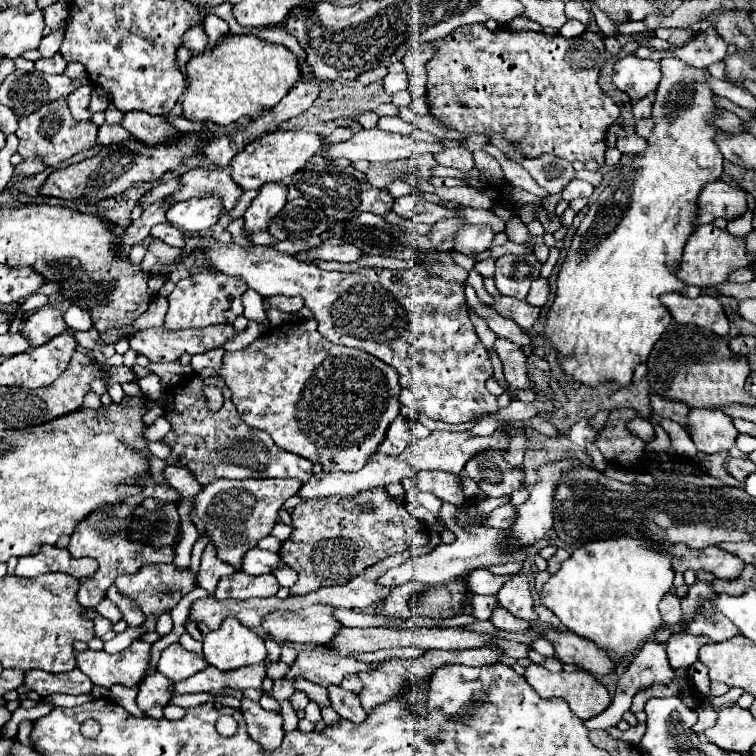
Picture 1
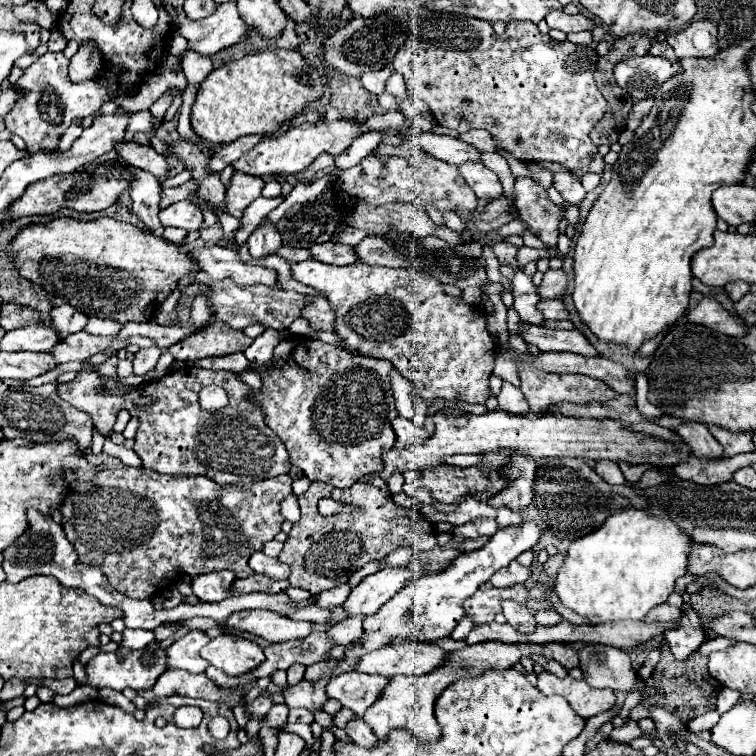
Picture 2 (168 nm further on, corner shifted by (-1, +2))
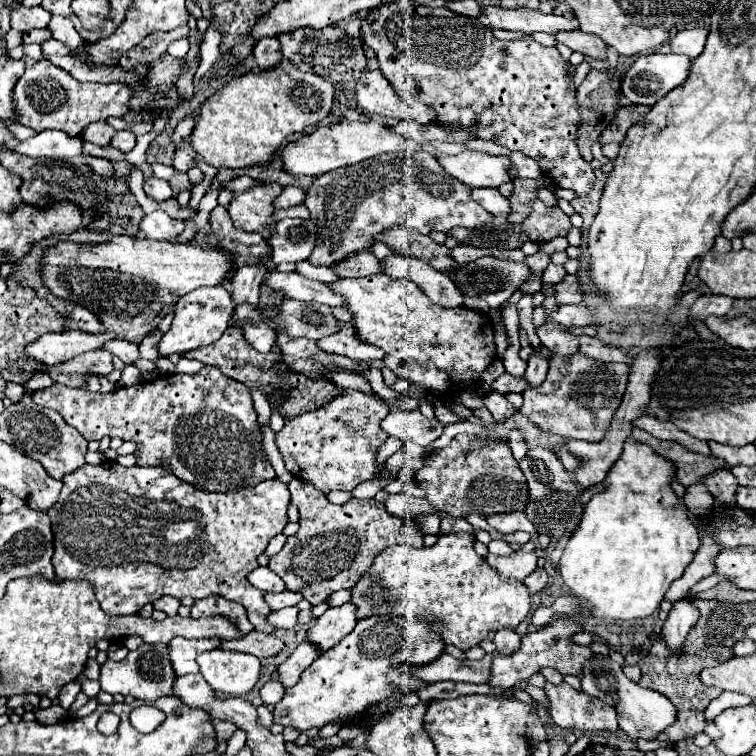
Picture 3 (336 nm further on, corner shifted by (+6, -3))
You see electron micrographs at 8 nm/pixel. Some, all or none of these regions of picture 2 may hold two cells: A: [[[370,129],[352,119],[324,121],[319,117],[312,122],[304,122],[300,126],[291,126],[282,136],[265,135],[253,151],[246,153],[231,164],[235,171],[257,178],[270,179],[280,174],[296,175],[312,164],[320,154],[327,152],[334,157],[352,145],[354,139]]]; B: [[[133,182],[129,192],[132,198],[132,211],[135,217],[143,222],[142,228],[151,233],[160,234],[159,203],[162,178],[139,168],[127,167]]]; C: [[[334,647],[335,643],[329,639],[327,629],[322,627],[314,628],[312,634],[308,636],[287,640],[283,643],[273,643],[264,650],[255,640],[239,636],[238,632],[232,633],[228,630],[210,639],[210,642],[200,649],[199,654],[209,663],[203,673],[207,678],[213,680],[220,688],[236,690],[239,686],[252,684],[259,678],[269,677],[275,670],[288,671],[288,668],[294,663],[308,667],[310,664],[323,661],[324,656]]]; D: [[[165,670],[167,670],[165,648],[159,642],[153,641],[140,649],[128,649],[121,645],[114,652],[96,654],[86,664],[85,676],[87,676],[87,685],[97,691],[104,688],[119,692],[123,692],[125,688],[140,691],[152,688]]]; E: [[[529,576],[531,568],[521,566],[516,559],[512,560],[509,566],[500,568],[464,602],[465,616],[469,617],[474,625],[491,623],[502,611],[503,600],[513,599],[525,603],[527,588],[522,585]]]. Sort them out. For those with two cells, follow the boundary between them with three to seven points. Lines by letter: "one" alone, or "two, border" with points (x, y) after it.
A: one
B: one
C: two, border (263, 650), (264, 658), (259, 664), (242, 674), (226, 674), (211, 664), (209, 665)
D: one
E: two, border (489, 580), (496, 587), (508, 587), (517, 584), (521, 586)

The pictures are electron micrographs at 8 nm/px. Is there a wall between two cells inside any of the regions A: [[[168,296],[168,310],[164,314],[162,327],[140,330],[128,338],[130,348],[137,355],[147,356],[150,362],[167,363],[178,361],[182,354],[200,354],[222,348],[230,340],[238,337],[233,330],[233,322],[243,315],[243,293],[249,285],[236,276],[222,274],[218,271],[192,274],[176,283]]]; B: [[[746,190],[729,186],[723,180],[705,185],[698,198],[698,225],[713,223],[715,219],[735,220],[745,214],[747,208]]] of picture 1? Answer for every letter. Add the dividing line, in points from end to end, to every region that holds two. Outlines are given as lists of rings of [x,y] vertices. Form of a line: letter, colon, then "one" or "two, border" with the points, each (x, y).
A: two, border (230, 325), (208, 325), (204, 328), (186, 328), (175, 332), (166, 332), (160, 328)
B: one

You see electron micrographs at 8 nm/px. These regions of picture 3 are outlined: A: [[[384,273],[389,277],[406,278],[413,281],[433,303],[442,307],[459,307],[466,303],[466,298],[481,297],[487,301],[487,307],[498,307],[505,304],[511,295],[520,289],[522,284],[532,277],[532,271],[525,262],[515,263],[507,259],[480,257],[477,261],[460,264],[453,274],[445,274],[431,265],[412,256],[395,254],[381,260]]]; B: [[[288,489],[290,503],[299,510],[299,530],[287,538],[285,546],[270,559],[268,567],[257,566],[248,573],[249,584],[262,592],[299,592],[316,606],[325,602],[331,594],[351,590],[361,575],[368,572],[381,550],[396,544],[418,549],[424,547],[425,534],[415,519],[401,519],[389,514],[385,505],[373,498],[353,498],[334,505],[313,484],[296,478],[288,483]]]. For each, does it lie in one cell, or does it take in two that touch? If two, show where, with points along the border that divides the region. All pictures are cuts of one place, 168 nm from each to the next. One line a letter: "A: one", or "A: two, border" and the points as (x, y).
A: two, border (450, 274), (450, 279), (465, 298)
B: two, border (268, 568), (284, 582), (286, 589)

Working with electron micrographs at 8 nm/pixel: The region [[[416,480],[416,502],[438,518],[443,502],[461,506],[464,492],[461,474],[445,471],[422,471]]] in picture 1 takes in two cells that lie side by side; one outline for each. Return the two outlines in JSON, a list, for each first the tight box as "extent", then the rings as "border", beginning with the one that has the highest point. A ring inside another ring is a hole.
[{"extent":[414,471,464,506],"border":[[[422,471],[414,477],[417,491],[433,494],[442,500],[455,506],[464,503],[464,492],[461,474],[445,471]]]},{"extent":[416,491,443,518],"border":[[[417,491],[416,493],[416,502],[424,507],[427,511],[433,514],[434,517],[438,518],[440,513],[441,505],[443,504],[442,500],[439,500],[436,496],[429,492]]]}]

